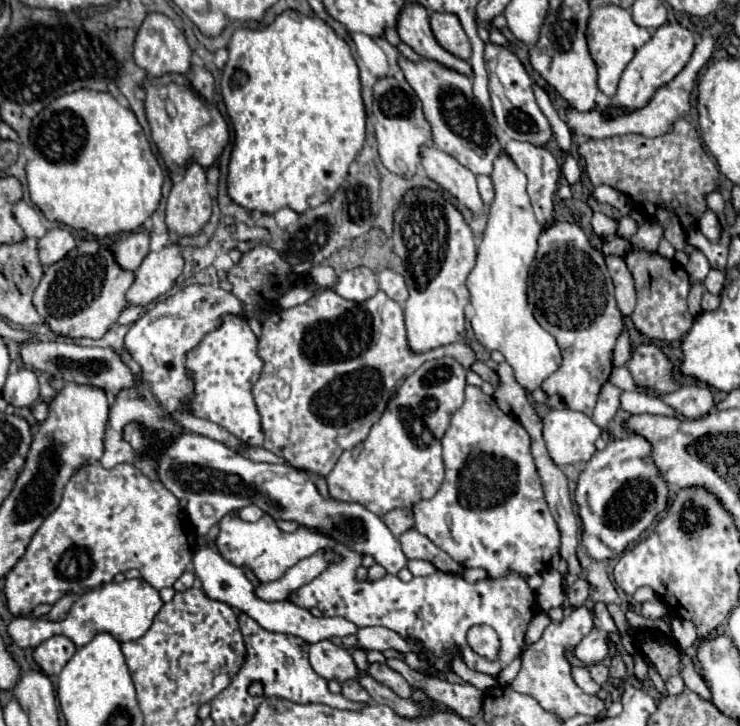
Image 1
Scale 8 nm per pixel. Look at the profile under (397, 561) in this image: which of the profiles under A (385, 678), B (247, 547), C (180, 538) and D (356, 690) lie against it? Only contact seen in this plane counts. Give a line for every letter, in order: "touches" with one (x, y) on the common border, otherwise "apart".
A: apart
B: touches (319, 532)
C: touches (168, 490)
D: apart

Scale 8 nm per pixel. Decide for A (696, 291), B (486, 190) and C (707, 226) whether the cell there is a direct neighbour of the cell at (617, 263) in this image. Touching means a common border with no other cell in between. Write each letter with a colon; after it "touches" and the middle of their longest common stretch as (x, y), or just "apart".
A: apart
B: apart
C: apart

